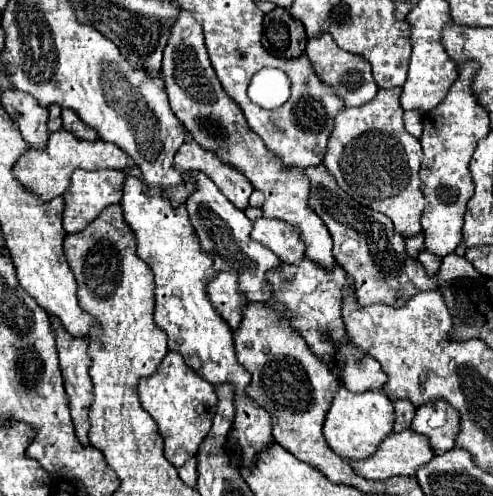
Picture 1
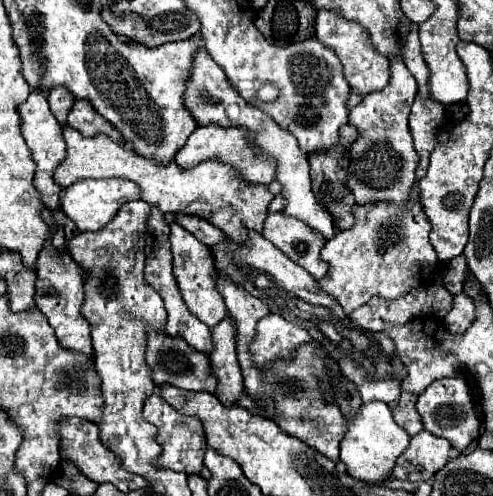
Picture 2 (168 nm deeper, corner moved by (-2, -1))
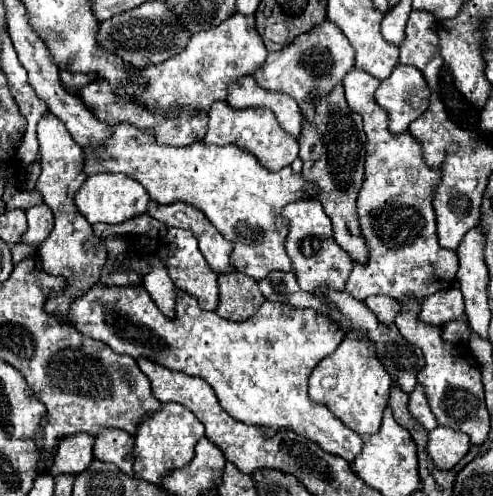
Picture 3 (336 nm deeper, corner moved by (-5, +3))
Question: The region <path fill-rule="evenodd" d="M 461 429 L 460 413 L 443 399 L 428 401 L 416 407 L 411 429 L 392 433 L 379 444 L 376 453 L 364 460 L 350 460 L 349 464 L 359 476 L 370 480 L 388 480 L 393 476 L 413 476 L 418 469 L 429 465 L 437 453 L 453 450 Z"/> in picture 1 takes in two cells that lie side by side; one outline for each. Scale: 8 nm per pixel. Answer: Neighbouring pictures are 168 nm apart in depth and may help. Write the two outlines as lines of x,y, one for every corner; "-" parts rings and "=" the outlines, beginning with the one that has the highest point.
443,399
428,401
423,406
416,407
411,424
411,430
429,438
432,448
437,453
455,448
460,429
460,413
=
403,430
402,432
392,433
379,444
376,453
364,460
350,460
349,464
359,476
370,480
388,480
393,476
413,476
418,469
429,465
437,455
432,448
429,438
423,434
418,434
414,430

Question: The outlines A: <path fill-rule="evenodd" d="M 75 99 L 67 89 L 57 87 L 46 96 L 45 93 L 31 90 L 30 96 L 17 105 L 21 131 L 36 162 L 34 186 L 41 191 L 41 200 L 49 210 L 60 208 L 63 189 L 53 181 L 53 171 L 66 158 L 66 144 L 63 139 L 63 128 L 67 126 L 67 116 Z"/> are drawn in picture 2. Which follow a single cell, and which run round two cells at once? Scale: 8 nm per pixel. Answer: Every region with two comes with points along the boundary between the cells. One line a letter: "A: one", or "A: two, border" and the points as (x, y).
A: two, border (47, 96), (47, 103), (53, 117), (63, 127)

